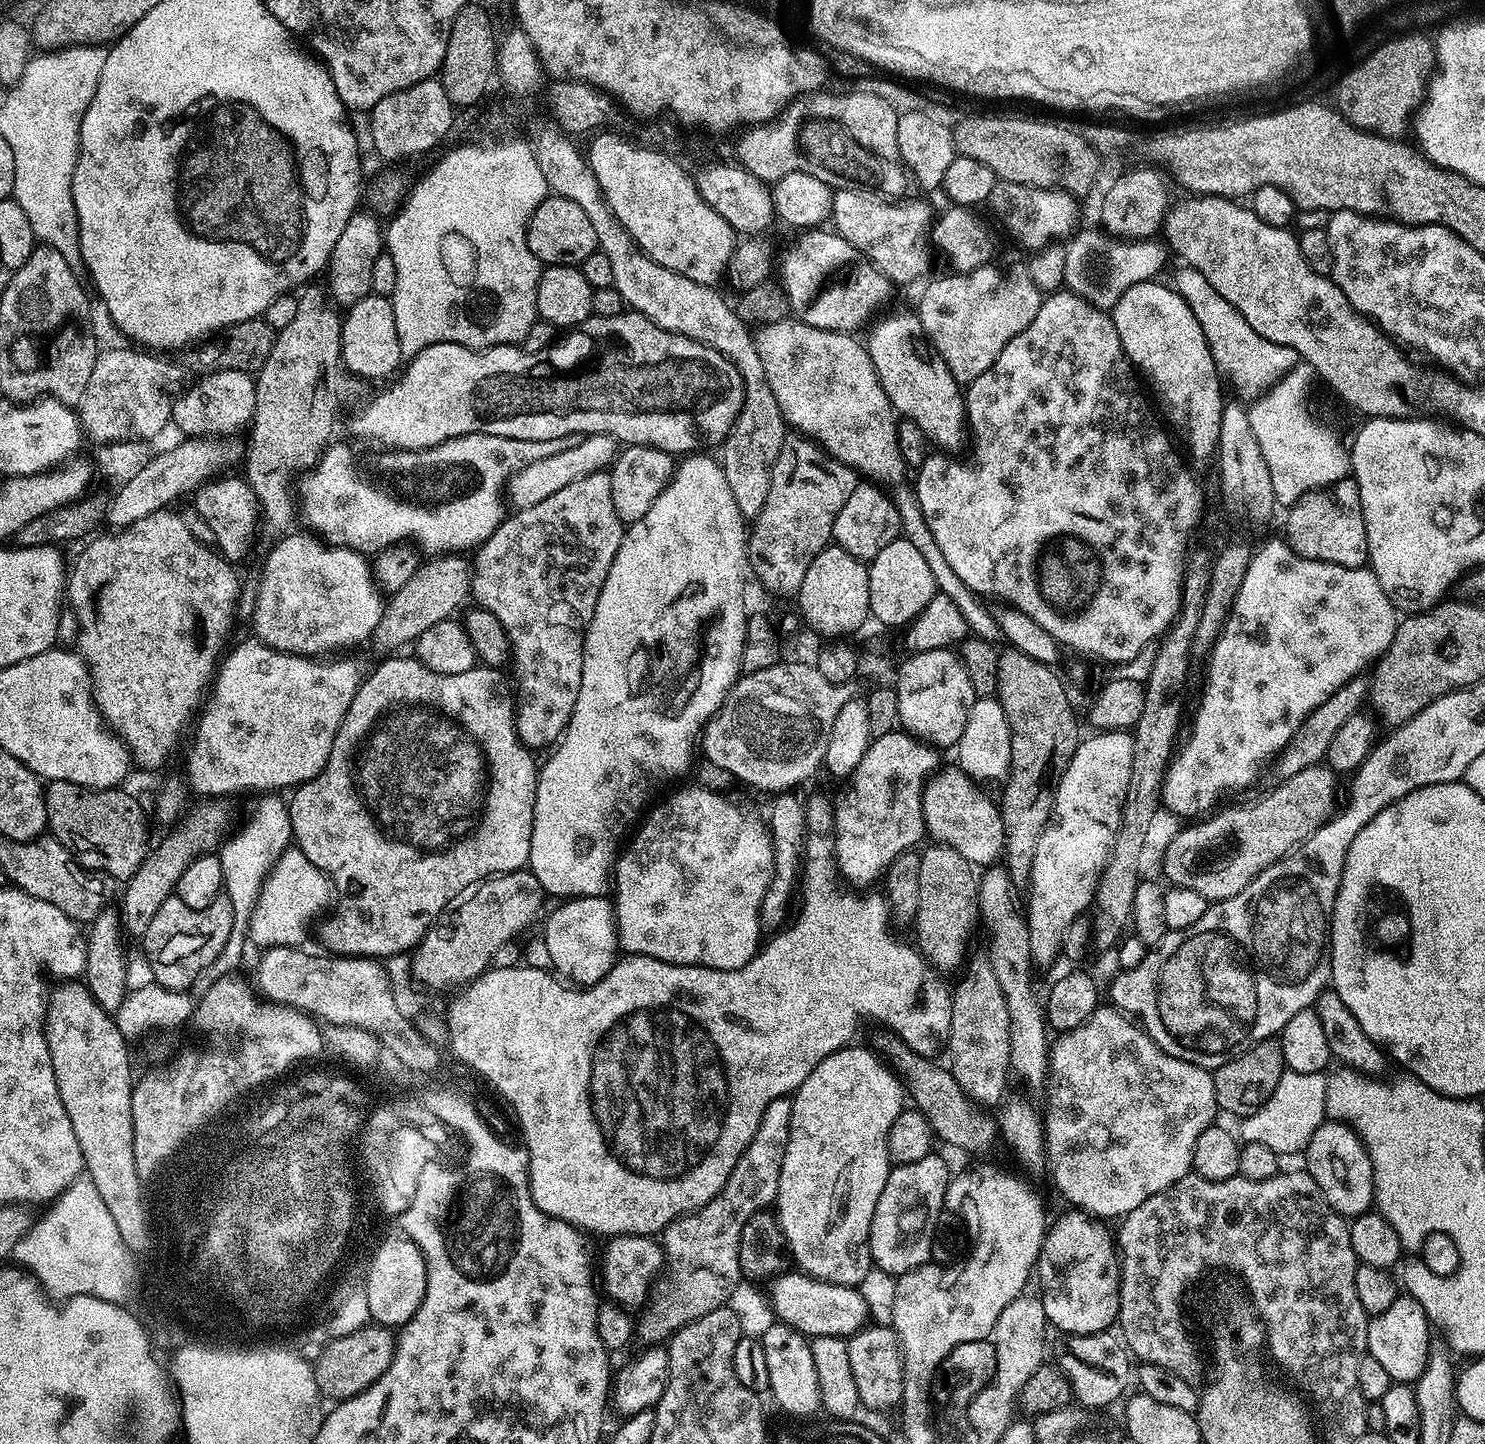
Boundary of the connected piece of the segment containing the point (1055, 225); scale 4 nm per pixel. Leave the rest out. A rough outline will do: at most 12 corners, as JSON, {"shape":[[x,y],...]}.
{"shape":[[999,181],[988,199],[1027,250],[1077,231],[1077,197]]}

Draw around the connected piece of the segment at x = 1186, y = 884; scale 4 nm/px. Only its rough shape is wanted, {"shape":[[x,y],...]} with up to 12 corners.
{"shape":[[1323,763],[1181,827],[1163,879],[1246,890],[1338,808]]}

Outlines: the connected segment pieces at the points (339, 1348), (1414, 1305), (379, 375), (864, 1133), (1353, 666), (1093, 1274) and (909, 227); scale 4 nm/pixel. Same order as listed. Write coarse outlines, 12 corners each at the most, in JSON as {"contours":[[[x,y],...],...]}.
{"contours":[[[372,1322],[326,1343],[319,1395],[339,1402],[390,1366],[393,1329]],[[1410,1294],[1368,1321],[1367,1355],[1397,1384],[1422,1374],[1433,1325]],[[387,295],[343,313],[345,369],[368,380],[402,364]],[[822,1058],[791,1099],[774,1201],[805,1276],[874,1268],[900,1076]],[[1253,551],[1164,776],[1250,787],[1398,609],[1371,567]],[[1099,1219],[1051,1221],[1035,1271],[1053,1329],[1107,1332],[1120,1262]],[[863,188],[832,194],[831,227],[893,285],[924,272],[934,213]]]}

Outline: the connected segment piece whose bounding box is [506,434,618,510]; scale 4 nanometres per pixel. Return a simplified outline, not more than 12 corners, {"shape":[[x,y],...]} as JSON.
{"shape":[[585,435],[578,446],[538,458],[506,481],[516,510],[607,469],[613,436]]}

